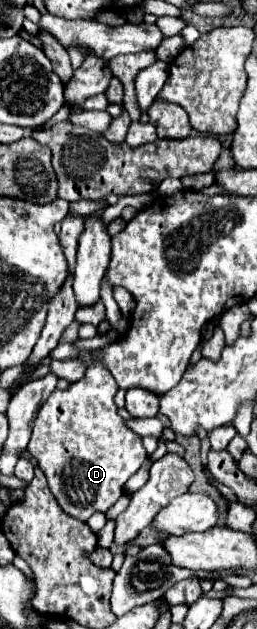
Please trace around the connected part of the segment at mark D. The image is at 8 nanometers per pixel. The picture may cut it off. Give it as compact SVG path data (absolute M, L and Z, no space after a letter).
M95 363L95 367L87 369L81 381L71 383L65 391L55 389L45 401L45 405L39 409L33 425L33 435L27 449L43 469L49 481L49 489L63 507L63 511L81 521L87 521L95 511L107 511L123 495L125 481L139 471L147 457L143 437L131 431L125 425L123 417L117 413L115 405L117 389L119 387L113 375L105 367L99 367L99 363Z

